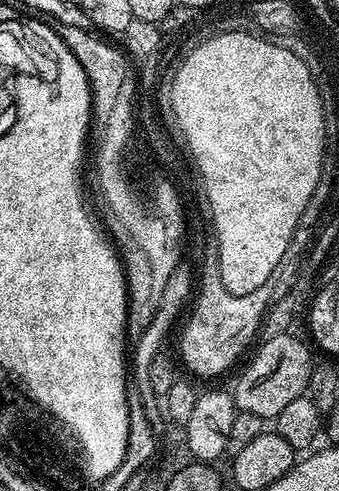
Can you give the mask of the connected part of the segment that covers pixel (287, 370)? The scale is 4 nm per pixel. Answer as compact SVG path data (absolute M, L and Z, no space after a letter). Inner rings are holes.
M280 337L272 341L257 357L255 365L243 366L240 378L234 381L234 396L239 412L258 415L265 419L275 419L290 402L305 396L304 381L308 376L308 354L296 341Z

